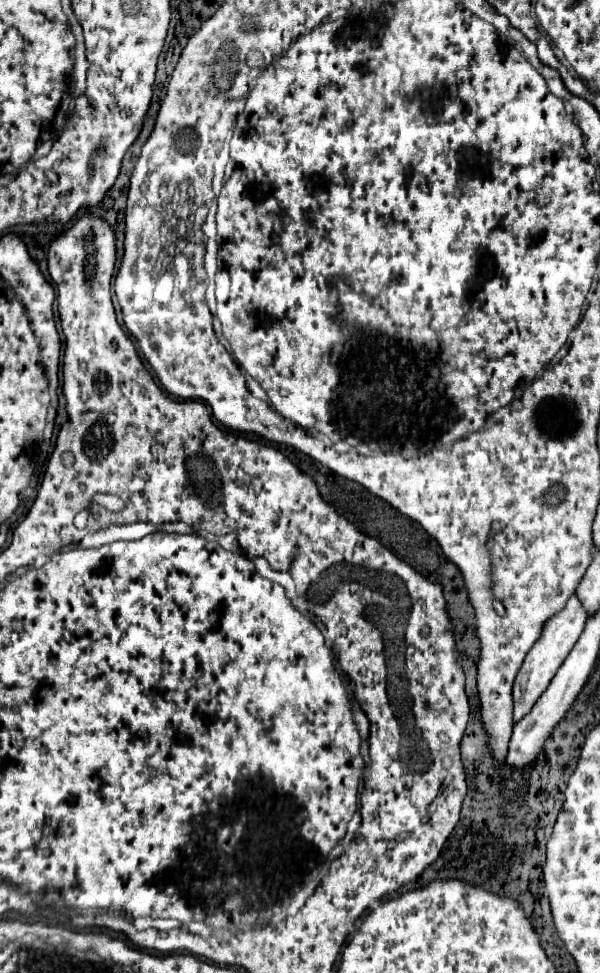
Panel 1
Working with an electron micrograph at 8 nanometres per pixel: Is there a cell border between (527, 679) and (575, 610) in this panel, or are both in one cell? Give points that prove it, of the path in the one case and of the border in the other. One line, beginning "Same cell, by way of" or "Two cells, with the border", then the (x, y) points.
Same cell, by way of (524, 674), (565, 622)

